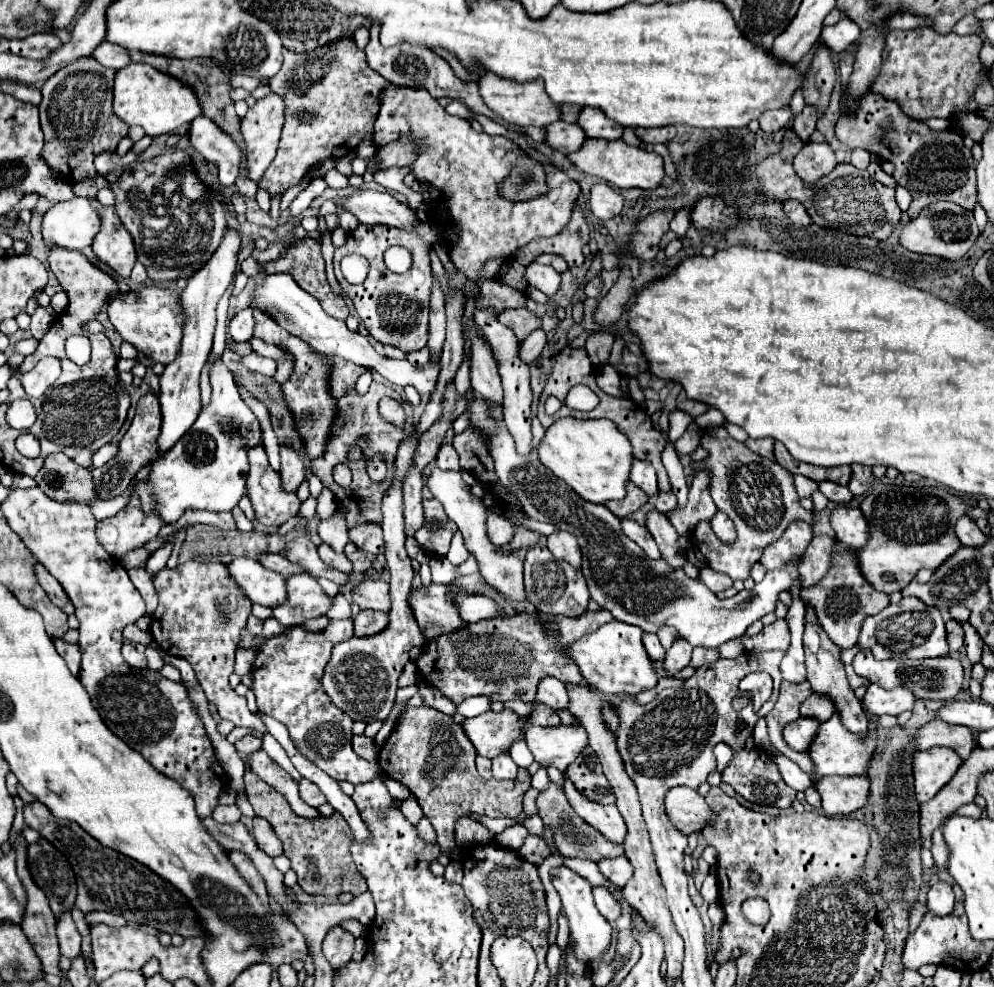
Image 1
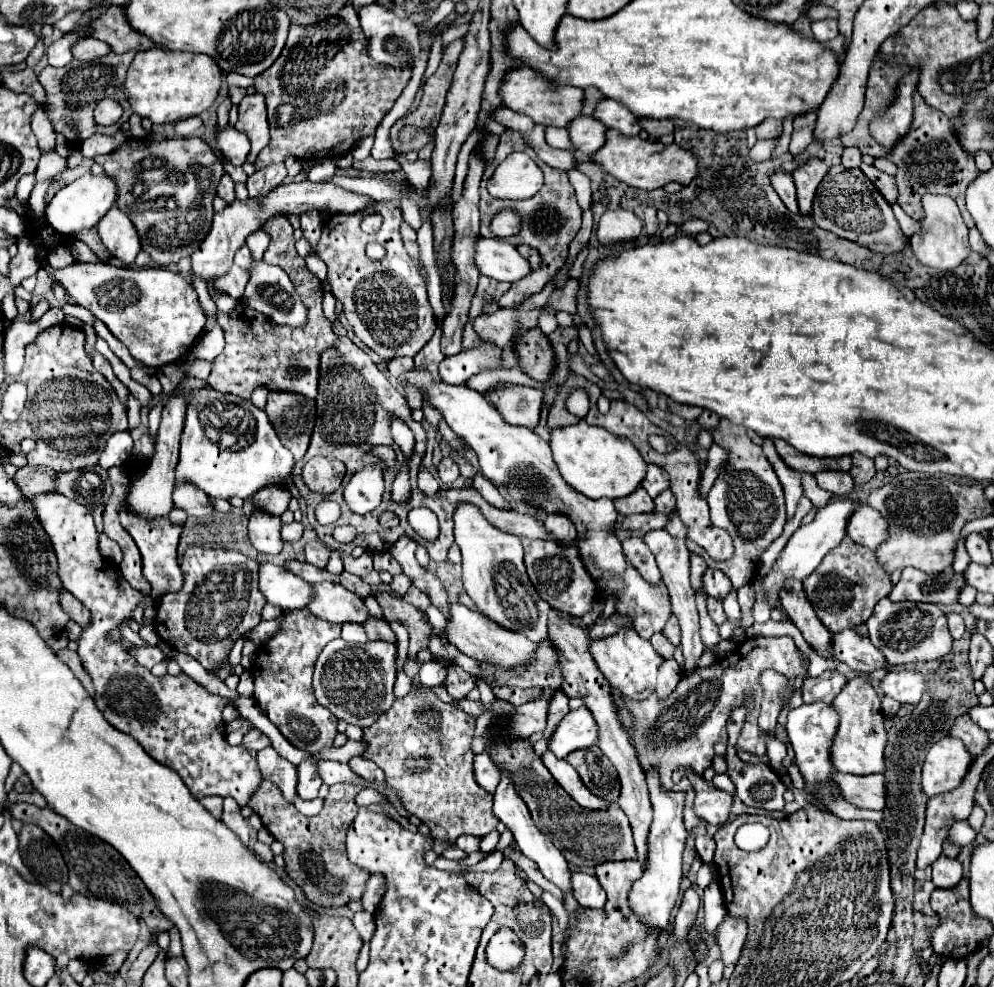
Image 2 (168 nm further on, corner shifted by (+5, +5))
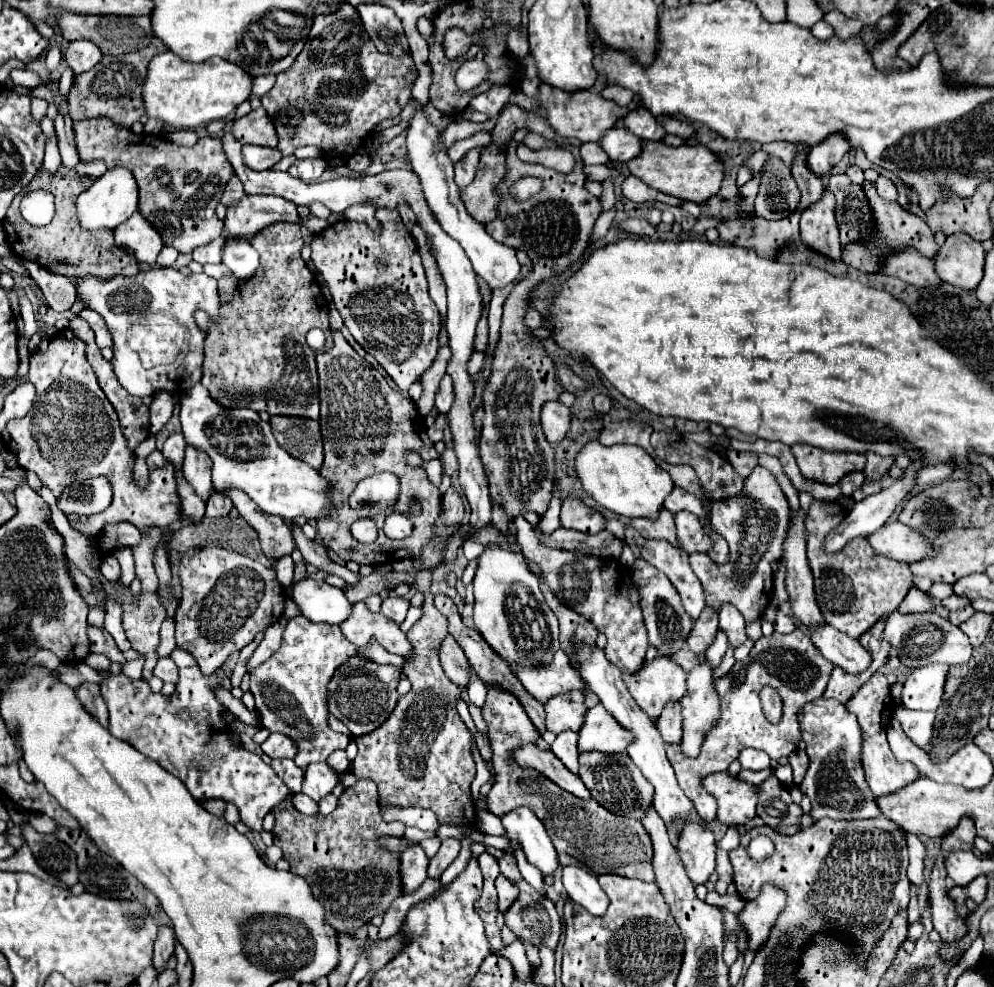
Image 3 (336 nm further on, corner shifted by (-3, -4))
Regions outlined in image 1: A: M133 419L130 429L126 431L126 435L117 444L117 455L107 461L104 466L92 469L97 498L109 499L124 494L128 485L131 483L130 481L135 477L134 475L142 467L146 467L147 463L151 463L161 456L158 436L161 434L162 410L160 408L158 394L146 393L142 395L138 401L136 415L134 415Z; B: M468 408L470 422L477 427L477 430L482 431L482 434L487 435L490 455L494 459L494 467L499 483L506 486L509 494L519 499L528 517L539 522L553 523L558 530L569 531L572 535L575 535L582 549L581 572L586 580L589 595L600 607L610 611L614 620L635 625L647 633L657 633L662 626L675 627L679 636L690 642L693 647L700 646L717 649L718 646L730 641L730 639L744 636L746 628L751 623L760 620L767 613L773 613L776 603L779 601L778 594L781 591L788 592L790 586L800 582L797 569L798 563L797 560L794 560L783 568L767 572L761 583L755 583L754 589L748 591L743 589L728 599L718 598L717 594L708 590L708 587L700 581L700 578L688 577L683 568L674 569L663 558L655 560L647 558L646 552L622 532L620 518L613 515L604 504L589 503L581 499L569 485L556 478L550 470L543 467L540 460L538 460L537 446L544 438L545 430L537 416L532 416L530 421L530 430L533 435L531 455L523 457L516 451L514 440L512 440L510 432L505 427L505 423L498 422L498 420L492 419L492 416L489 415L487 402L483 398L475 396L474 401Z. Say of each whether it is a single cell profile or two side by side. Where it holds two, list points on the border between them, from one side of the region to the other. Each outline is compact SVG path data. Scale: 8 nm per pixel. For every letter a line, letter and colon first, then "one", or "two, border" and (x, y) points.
A: one
B: one

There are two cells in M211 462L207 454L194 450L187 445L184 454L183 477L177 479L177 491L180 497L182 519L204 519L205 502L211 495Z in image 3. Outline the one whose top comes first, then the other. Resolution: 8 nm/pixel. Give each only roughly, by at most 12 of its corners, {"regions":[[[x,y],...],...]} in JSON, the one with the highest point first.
{"regions":[[[187,445],[183,477],[190,490],[208,501],[212,488],[207,454]],[[184,477],[177,479],[182,519],[204,519],[202,502]]]}

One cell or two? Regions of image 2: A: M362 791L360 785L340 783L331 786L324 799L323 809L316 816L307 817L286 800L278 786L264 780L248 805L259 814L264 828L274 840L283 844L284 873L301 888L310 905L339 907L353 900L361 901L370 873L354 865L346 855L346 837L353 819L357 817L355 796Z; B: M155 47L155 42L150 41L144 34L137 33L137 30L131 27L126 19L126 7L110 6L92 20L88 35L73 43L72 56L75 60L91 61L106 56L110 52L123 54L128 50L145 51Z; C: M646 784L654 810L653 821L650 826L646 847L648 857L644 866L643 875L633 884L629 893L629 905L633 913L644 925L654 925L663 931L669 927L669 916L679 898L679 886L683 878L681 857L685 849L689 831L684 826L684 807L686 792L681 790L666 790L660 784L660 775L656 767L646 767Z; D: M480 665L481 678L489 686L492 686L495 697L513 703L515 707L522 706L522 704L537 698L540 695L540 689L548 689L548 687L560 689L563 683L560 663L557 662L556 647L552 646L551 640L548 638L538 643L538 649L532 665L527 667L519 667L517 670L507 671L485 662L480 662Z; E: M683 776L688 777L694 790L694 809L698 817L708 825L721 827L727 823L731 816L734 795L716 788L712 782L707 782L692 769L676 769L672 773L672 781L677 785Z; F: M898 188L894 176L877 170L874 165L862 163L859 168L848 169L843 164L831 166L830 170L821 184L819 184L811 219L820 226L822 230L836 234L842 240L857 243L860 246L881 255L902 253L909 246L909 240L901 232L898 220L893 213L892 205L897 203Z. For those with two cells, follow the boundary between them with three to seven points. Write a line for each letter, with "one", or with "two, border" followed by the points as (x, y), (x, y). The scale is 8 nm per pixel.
A: one
B: two, border (87, 35), (91, 34), (101, 39), (111, 51)
C: one
D: two, border (492, 687), (496, 685), (523, 688), (535, 686), (539, 689)
E: one
F: two, border (859, 167), (860, 171), (891, 205)

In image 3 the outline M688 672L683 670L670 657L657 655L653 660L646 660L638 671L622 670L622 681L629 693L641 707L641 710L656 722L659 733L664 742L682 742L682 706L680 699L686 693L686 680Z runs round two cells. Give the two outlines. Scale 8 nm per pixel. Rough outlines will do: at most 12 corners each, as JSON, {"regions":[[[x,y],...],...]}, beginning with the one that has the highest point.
{"regions":[[[657,655],[622,681],[656,722],[665,703],[684,697],[687,675]],[[669,700],[656,725],[664,742],[682,742],[682,706]]]}

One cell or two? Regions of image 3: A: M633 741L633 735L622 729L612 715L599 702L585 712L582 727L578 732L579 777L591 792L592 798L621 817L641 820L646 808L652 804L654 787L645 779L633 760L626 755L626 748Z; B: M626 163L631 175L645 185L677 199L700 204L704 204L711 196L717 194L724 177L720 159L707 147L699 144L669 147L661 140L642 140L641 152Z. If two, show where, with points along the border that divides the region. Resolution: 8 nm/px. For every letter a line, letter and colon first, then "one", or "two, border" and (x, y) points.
A: two, border (625, 752), (609, 753), (593, 750), (580, 754)
B: one

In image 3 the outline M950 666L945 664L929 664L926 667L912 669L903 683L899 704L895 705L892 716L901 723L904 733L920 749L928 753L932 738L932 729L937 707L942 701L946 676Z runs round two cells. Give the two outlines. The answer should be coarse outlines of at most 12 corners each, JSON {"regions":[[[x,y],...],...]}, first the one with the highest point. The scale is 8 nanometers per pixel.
{"regions":[[[950,666],[912,669],[899,705],[936,712]],[[897,704],[892,716],[928,753],[936,712]]]}

